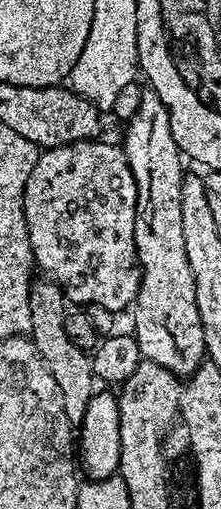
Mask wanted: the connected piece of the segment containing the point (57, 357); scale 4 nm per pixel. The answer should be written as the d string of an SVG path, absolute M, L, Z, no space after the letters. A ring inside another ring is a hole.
M48 277L34 278L29 284L29 330L35 349L39 349L39 357L51 369L51 377L55 377L55 385L59 385L59 393L63 397L63 409L69 422L77 425L87 411L89 399L95 393L95 376L92 358L83 349L71 345L71 337L67 337L65 328L66 297L58 283Z

